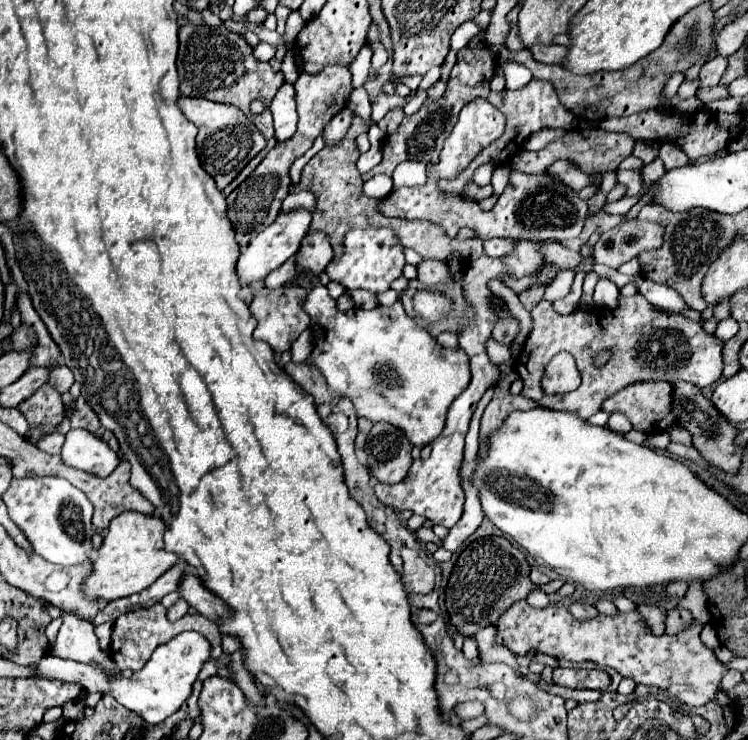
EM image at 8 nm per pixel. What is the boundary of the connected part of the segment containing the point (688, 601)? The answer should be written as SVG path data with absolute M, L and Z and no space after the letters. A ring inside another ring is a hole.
M691 583L685 597L677 603L677 609L689 609L695 617L695 621L699 623L707 623L709 621L709 613L707 613L707 597L703 593L701 583Z

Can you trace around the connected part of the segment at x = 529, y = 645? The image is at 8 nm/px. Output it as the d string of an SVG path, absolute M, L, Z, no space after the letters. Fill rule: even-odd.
M517 601L497 621L499 641L505 643L515 655L525 655L529 649L553 655L569 661L595 661L597 665L613 667L623 677L635 683L655 685L665 689L671 697L679 699L687 707L701 707L709 703L717 691L723 675L729 671L725 663L715 657L715 651L705 647L699 639L703 625L693 623L679 635L651 635L647 623L637 611L619 613L617 617L599 615L591 621L577 621L561 605L549 605L547 609L533 609L527 601Z

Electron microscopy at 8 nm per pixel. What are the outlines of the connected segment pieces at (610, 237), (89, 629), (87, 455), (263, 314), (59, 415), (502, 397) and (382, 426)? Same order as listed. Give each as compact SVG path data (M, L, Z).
M637 219L625 221L611 231L605 231L593 247L595 263L617 269L621 263L633 259L637 251L661 245L661 225L641 223Z
M61 611L61 619L63 619L63 625L57 633L53 655L63 659L73 659L79 663L89 663L89 665L97 663L103 669L117 673L109 655L99 649L91 621L79 619L71 611Z
M71 429L65 435L61 459L69 467L75 467L99 477L109 475L119 465L117 453L111 451L103 439L89 435L89 431L85 429Z
M261 289L255 293L249 309L251 315L257 319L257 327L253 331L255 339L261 339L265 343L269 343L269 347L273 349L275 355L283 355L285 351L291 349L291 343L309 327L309 315L301 309L305 293L301 289Z
M47 383L37 389L27 401L23 401L19 409L29 425L43 425L47 433L55 431L57 423L65 417L65 405L61 401L61 395Z
M501 363L499 367L501 367L503 375L501 375L499 383L495 385L495 395L481 417L481 431L479 431L479 455L481 457L489 451L489 437L505 423L507 415L511 415L513 411L527 411L527 409L539 407L539 403L535 403L533 399L527 399L521 395L511 395L509 385L515 379L513 365Z
M383 421L373 423L365 443L371 475L381 483L399 483L411 467L411 449L401 429Z

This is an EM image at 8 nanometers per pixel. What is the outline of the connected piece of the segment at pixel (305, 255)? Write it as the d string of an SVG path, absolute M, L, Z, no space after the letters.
M309 233L297 253L297 269L307 269L319 275L331 261L333 249L325 233Z

